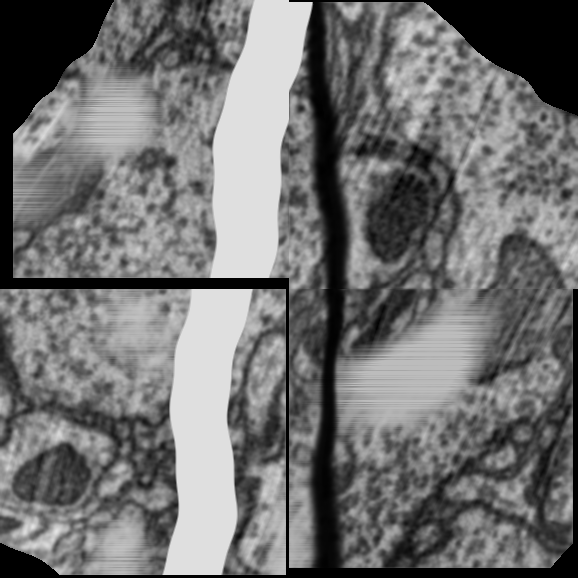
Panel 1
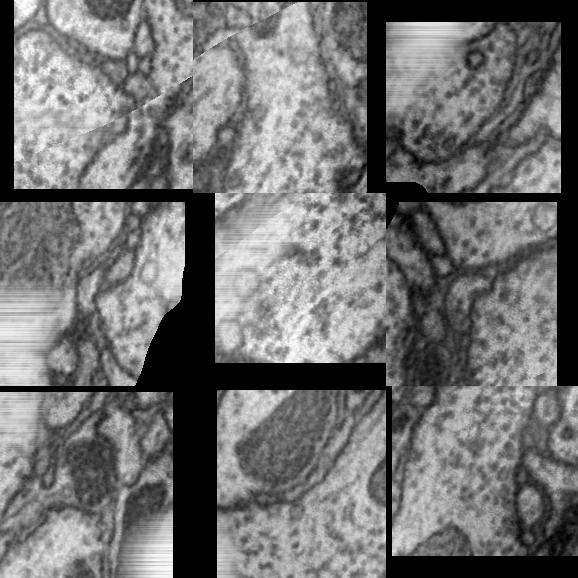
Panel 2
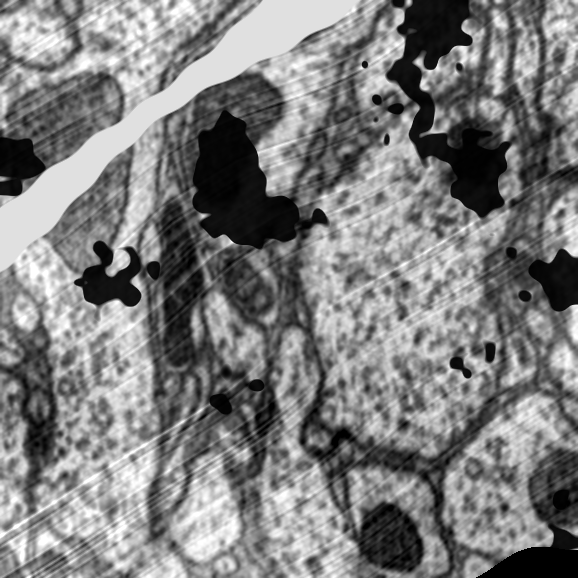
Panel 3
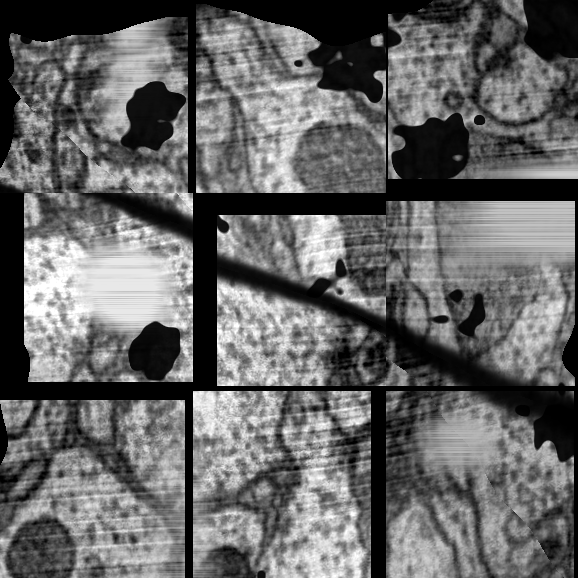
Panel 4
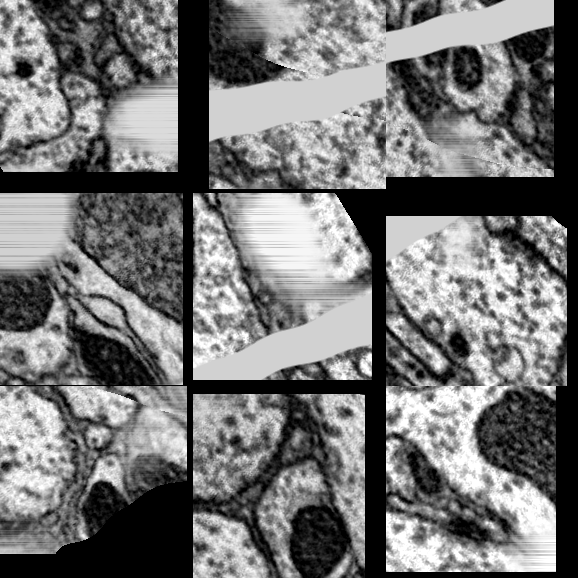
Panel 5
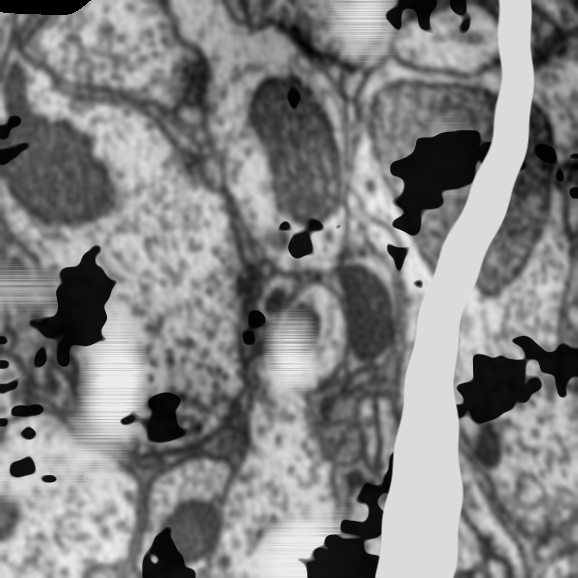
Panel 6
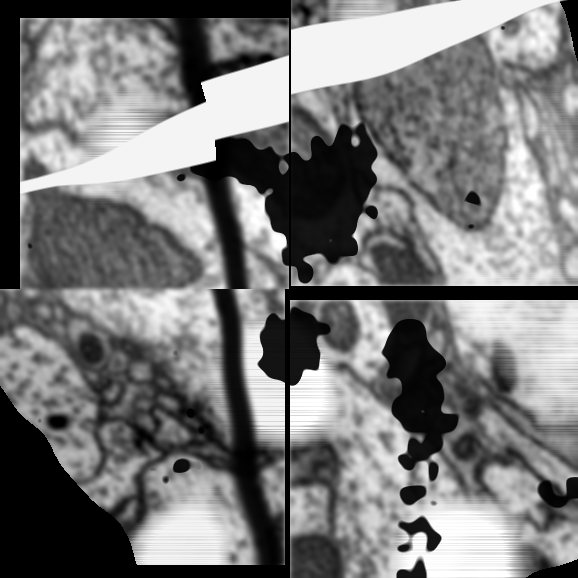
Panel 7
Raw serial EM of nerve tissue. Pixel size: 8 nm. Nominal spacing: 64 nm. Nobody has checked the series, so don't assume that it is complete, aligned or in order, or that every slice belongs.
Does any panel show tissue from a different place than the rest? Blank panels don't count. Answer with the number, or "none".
none

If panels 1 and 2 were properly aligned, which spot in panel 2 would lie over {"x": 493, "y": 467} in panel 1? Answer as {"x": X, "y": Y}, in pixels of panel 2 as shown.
{"x": 531, "y": 493}

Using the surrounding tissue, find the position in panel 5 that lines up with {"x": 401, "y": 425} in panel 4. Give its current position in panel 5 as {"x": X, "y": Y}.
{"x": 524, "y": 94}

